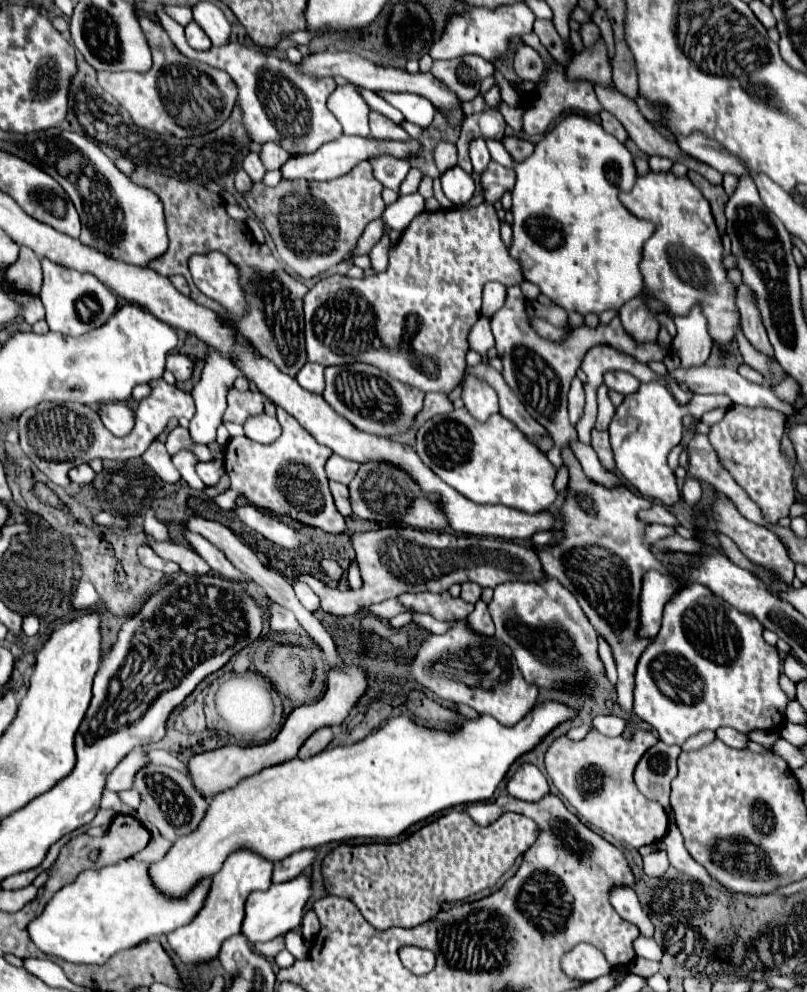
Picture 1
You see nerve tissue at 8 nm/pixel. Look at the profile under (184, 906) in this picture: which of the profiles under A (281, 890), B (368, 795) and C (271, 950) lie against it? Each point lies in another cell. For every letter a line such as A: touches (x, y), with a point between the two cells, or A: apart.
A: apart
B: touches (164, 894)
C: apart

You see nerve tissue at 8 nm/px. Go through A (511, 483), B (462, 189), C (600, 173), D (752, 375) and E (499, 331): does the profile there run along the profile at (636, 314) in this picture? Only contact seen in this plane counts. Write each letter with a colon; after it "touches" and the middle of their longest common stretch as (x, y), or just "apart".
A: apart
B: apart
C: touches (629, 300)
D: apart
E: touches (630, 336)

